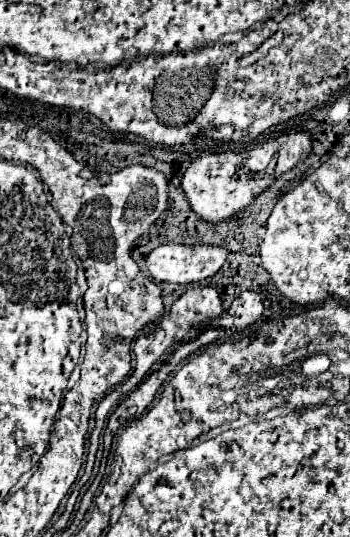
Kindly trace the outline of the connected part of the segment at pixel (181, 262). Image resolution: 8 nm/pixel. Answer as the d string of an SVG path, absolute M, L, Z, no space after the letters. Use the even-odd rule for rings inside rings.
M169 243L156 248L156 252L146 258L146 268L156 284L170 282L170 284L188 286L188 284L200 282L200 278L206 280L206 278L214 276L220 270L220 266L224 264L226 254L228 254L228 250L224 246L204 246L204 244L184 246L184 244Z

